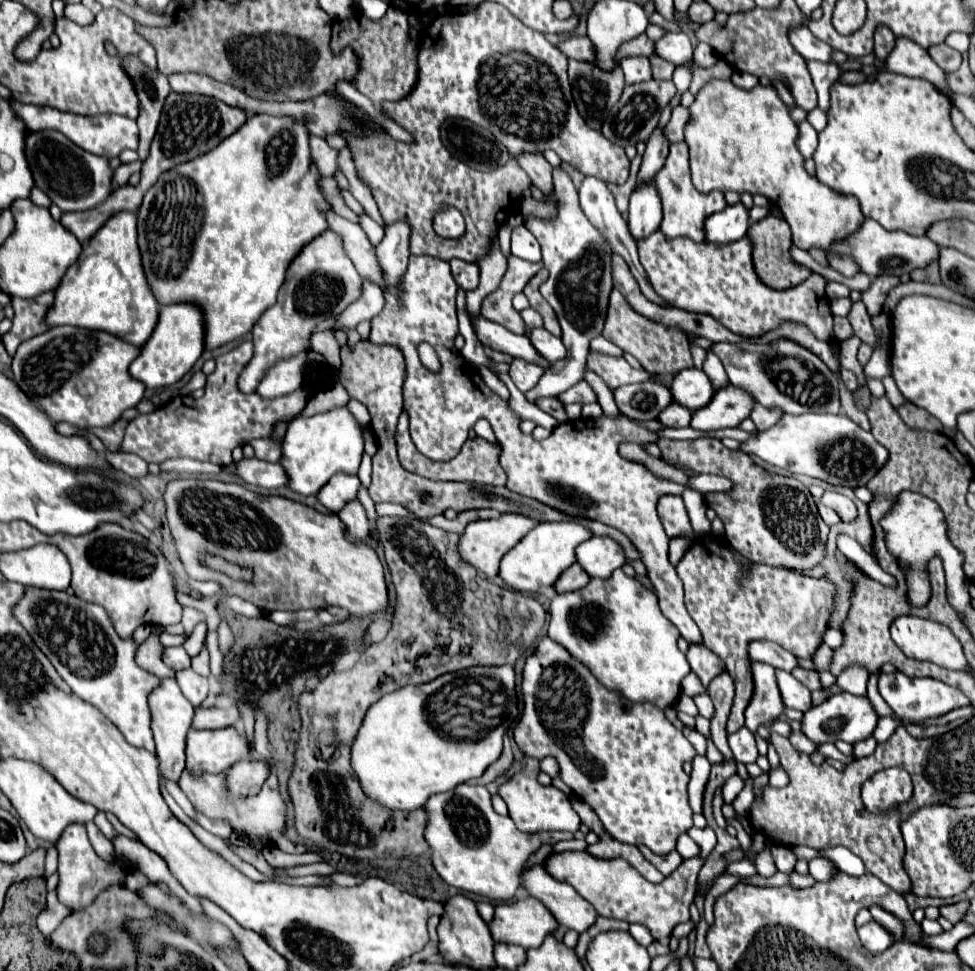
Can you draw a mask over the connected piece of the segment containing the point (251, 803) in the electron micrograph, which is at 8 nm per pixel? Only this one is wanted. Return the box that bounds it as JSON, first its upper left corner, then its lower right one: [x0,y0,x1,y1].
[180,768,286,840]

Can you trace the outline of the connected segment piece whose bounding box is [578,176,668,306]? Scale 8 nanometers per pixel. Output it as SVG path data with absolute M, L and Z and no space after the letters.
M590 176L590 178L584 178L582 186L578 188L578 194L580 194L580 208L582 208L582 212L588 216L588 220L590 220L592 224L596 224L596 228L600 228L600 232L604 232L604 238L612 244L612 250L614 250L616 254L620 254L620 256L626 260L626 264L630 266L630 272L634 274L636 282L640 284L642 294L644 294L648 300L656 302L656 304L668 306L668 304L664 304L664 300L662 300L662 302L658 300L656 292L652 292L652 286L648 284L648 278L644 276L644 268L640 268L638 250L636 250L636 240L630 236L628 226L626 226L624 218L620 216L620 212L618 212L618 208L616 208L616 204L614 204L614 196L612 196L612 192L608 190L606 182L604 182L604 180L598 180L598 178L592 178L592 176Z

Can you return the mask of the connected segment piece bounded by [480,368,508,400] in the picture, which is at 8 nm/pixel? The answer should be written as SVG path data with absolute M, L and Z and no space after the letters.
M480 368L480 376L482 376L484 384L486 384L492 392L496 392L500 398L508 400L508 388L506 388L506 384L504 384L496 374L492 374L488 368Z

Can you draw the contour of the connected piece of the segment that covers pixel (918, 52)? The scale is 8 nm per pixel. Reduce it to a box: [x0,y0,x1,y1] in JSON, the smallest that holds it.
[884,38,950,92]

